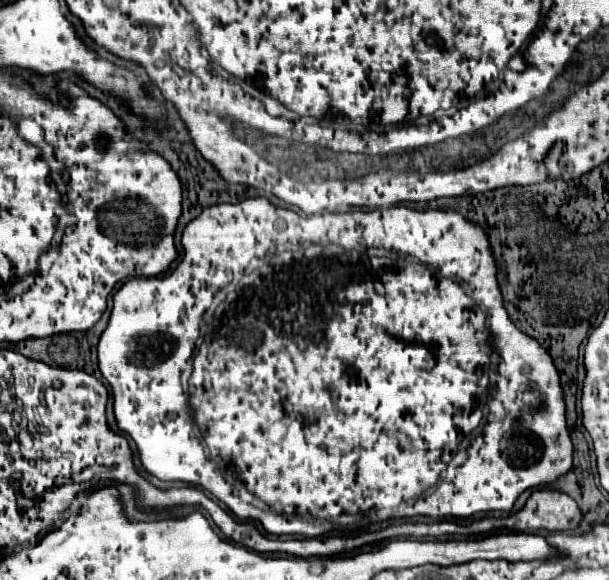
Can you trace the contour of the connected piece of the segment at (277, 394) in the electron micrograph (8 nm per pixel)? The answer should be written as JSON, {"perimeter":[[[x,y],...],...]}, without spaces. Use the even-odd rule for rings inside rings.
{"perimeter":[[[252,197],[252,199],[244,199],[244,201],[242,201],[242,203],[236,203],[236,205],[230,205],[230,203],[222,203],[222,205],[214,205],[214,207],[208,207],[208,209],[204,209],[204,211],[202,211],[202,213],[200,213],[200,217],[196,217],[196,219],[194,219],[194,221],[190,221],[190,223],[188,223],[188,225],[186,225],[186,229],[184,229],[184,237],[182,237],[182,245],[184,245],[184,259],[182,259],[182,261],[180,261],[180,263],[178,263],[178,265],[176,265],[176,269],[174,269],[174,271],[172,271],[172,273],[170,273],[170,275],[166,275],[166,277],[158,277],[158,279],[128,279],[128,281],[126,281],[126,283],[124,283],[124,285],[122,285],[122,287],[120,287],[120,289],[118,289],[118,291],[116,291],[116,295],[114,295],[114,297],[112,297],[112,299],[114,299],[114,307],[112,307],[112,315],[110,315],[110,323],[108,323],[108,327],[106,327],[106,331],[104,331],[104,333],[102,333],[102,337],[100,337],[100,343],[98,343],[98,361],[100,361],[100,371],[102,371],[102,375],[104,375],[104,379],[106,379],[106,381],[108,381],[108,383],[110,383],[110,387],[112,387],[112,393],[114,393],[114,415],[116,415],[116,421],[118,421],[118,427],[120,427],[120,429],[122,429],[122,431],[126,431],[126,433],[128,433],[128,435],[130,435],[130,437],[132,437],[132,439],[134,439],[134,441],[136,441],[136,445],[138,445],[138,451],[140,451],[140,459],[142,459],[142,465],[144,465],[144,467],[146,467],[146,471],[148,471],[148,473],[152,473],[152,475],[156,475],[156,477],[158,477],[158,479],[162,479],[162,481],[182,481],[182,483],[190,483],[190,485],[198,485],[198,487],[202,487],[202,489],[206,489],[206,491],[210,491],[210,493],[212,493],[212,495],[216,495],[216,497],[218,497],[218,499],[220,499],[220,501],[222,501],[222,503],[224,503],[224,505],[226,505],[226,507],[228,507],[228,509],[230,509],[230,511],[232,511],[232,513],[234,513],[234,515],[236,515],[236,517],[238,517],[238,519],[252,519],[252,521],[260,521],[260,523],[262,523],[262,527],[264,527],[264,529],[266,529],[266,531],[268,531],[268,533],[272,533],[272,535],[304,535],[304,537],[320,537],[320,535],[336,535],[336,533],[338,533],[338,531],[350,531],[350,529],[354,529],[354,527],[350,527],[350,525],[356,525],[356,527],[360,527],[360,525],[366,525],[366,523],[370,523],[370,517],[372,517],[372,519],[374,519],[374,515],[376,515],[376,519],[374,519],[374,521],[386,521],[386,519],[390,519],[390,517],[414,517],[414,515],[426,515],[426,517],[432,517],[432,519],[442,519],[442,517],[470,517],[470,515],[474,515],[474,513],[480,513],[480,511],[510,511],[510,509],[512,509],[512,505],[514,505],[514,501],[516,501],[516,499],[518,499],[518,495],[520,495],[520,493],[522,493],[522,491],[526,491],[526,489],[530,489],[530,487],[538,487],[538,485],[542,485],[542,483],[552,483],[552,481],[554,481],[554,479],[558,479],[558,477],[560,477],[560,475],[564,475],[564,473],[566,473],[566,471],[568,471],[568,469],[570,469],[570,467],[572,467],[572,441],[570,441],[570,435],[568,435],[568,431],[566,431],[566,417],[564,417],[564,411],[566,411],[566,407],[564,407],[564,395],[562,395],[562,389],[560,389],[560,379],[558,379],[558,371],[556,371],[556,369],[554,369],[554,363],[552,363],[552,359],[550,359],[550,355],[548,355],[548,353],[546,353],[546,351],[544,351],[544,349],[542,349],[542,347],[540,347],[540,345],[538,345],[538,341],[536,341],[536,339],[532,339],[532,337],[528,337],[528,335],[524,335],[524,333],[522,333],[522,331],[518,331],[518,329],[516,329],[516,327],[514,327],[514,325],[512,325],[512,321],[510,321],[510,319],[508,319],[508,314],[507,314],[507,311],[506,311],[506,309],[504,309],[504,305],[503,305],[503,299],[502,299],[502,295],[501,295],[501,292],[500,292],[500,291],[498,291],[498,283],[496,283],[496,265],[494,265],[494,259],[492,259],[492,251],[490,251],[490,245],[488,245],[488,237],[486,237],[486,233],[484,233],[484,231],[482,231],[482,229],[480,229],[480,227],[478,227],[478,225],[474,225],[474,223],[470,223],[470,221],[466,221],[466,219],[464,219],[464,217],[462,217],[462,215],[458,215],[458,213],[452,213],[452,211],[414,211],[414,209],[408,209],[408,207],[394,207],[394,209],[384,209],[384,211],[380,211],[380,209],[376,209],[376,211],[352,211],[352,213],[332,213],[332,215],[320,215],[320,217],[316,217],[316,219],[314,219],[314,217],[304,217],[304,215],[298,215],[298,213],[294,213],[294,211],[290,211],[290,209],[280,209],[280,207],[274,207],[274,205],[272,205],[272,203],[270,203],[270,201],[266,201],[266,199],[264,199],[264,197]],[[342,239],[352,239],[352,241],[358,241],[358,243],[360,243],[360,245],[361,245],[361,246],[362,246],[362,247],[363,247],[363,246],[364,246],[364,247],[366,247],[366,248],[369,248],[369,247],[374,247],[374,248],[376,248],[376,249],[388,249],[388,251],[390,251],[390,253],[391,253],[391,259],[388,259],[388,257],[386,257],[386,255],[370,255],[370,253],[360,253],[360,251],[356,251],[356,249],[344,249],[344,247],[340,247],[340,245],[330,245],[330,247],[328,247],[328,245],[329,245],[329,244],[330,244],[330,241],[342,241]],[[236,273],[240,273],[240,277],[238,277],[238,285],[236,285],[236,287],[230,287],[230,291],[228,291],[228,293],[226,293],[226,291],[224,291],[224,295],[222,295],[222,293],[220,293],[220,297],[218,297],[218,301],[216,301],[216,305],[214,305],[214,319],[216,319],[216,315],[218,315],[218,317],[220,317],[220,321],[218,321],[218,327],[216,327],[216,329],[214,329],[214,327],[212,327],[212,329],[202,329],[202,323],[204,323],[204,309],[208,309],[208,305],[212,305],[212,297],[216,297],[216,293],[218,293],[218,291],[220,291],[220,289],[222,289],[222,287],[224,287],[224,285],[228,285],[228,281],[232,281],[232,277],[234,277],[234,275],[236,275]],[[448,275],[456,275],[456,279],[458,279],[458,281],[460,281],[460,283],[462,283],[462,285],[466,285],[466,289],[468,289],[468,297],[466,297],[466,293],[464,293],[464,291],[462,291],[462,287],[460,287],[460,285],[458,285],[458,281],[454,281],[454,279],[452,279],[452,277],[448,277]],[[470,297],[472,297],[472,299],[474,299],[474,301],[476,301],[476,303],[482,303],[482,306],[483,306],[483,305],[484,305],[484,309],[485,309],[485,311],[486,311],[486,313],[484,313],[484,311],[480,311],[480,309],[476,309],[476,305],[474,305],[474,301],[472,301],[472,299],[470,299]],[[194,351],[196,351],[196,355],[192,355],[192,361],[194,361],[194,373],[192,373],[192,379],[190,379],[190,393],[187,393],[187,392],[184,392],[184,390],[183,390],[183,389],[182,389],[182,387],[181,387],[181,384],[180,384],[180,381],[181,381],[181,375],[182,375],[182,373],[183,373],[183,369],[184,369],[184,359],[185,359],[185,358],[184,358],[184,357],[185,357],[185,356],[187,356],[187,359],[188,359],[188,360],[190,360],[190,356],[191,356],[191,355],[190,355],[190,354],[191,354],[191,353],[194,353]],[[488,361],[490,361],[490,363],[489,363],[489,366],[488,366],[488,367],[489,367],[489,369],[490,369],[490,371],[491,371],[491,372],[492,372],[492,373],[494,373],[494,374],[489,374],[489,377],[490,377],[490,379],[488,379],[488,373],[486,373],[486,371],[484,371],[484,373],[478,373],[478,369],[482,369],[482,367],[486,367],[486,365],[488,365]],[[524,365],[526,365],[526,367],[528,367],[528,371],[522,371],[522,367],[524,367]],[[538,391],[540,391],[540,395],[542,395],[542,399],[544,399],[544,407],[540,407],[540,409],[538,409],[538,407],[536,407],[536,405],[534,405],[534,397],[538,397]],[[486,401],[488,401],[488,409],[492,409],[492,403],[494,403],[494,405],[496,405],[496,409],[494,409],[494,411],[492,411],[492,417],[488,417],[488,425],[484,425],[484,429],[480,429],[480,431],[478,431],[478,435],[476,435],[476,427],[482,427],[482,425],[480,425],[480,423],[482,423],[482,405],[486,405]],[[528,407],[530,407],[530,409],[532,409],[532,417],[530,417],[530,419],[526,419],[526,417],[524,417],[524,411],[528,411]],[[464,439],[465,439],[465,440],[466,440],[466,441],[467,441],[467,442],[468,442],[468,444],[469,444],[469,445],[468,445],[468,448],[467,448],[467,450],[466,450],[466,451],[463,451],[463,450],[461,450],[461,445],[460,445],[460,443],[462,443],[462,441],[464,441]]]}

